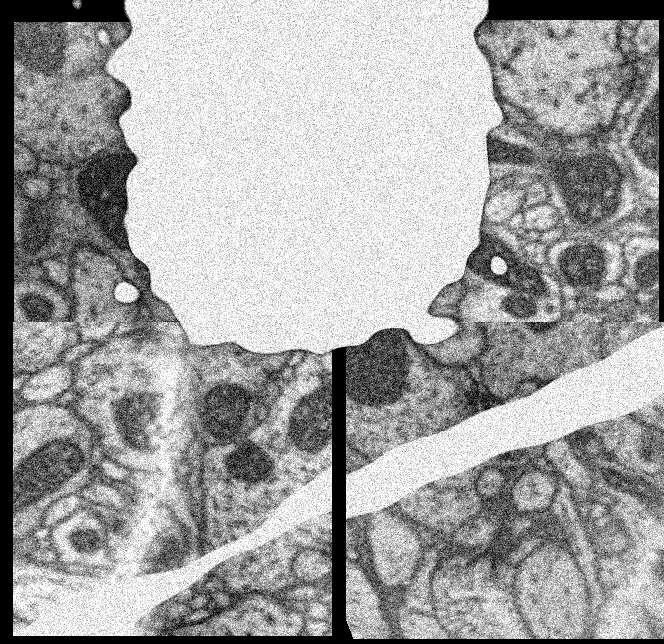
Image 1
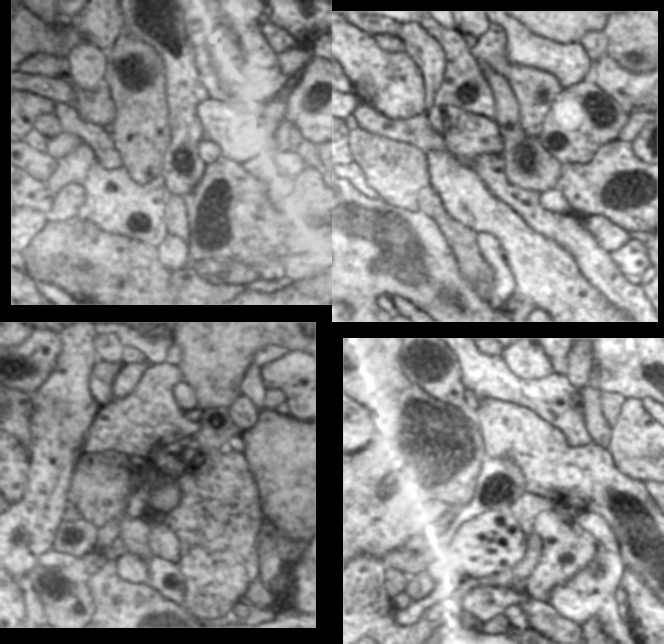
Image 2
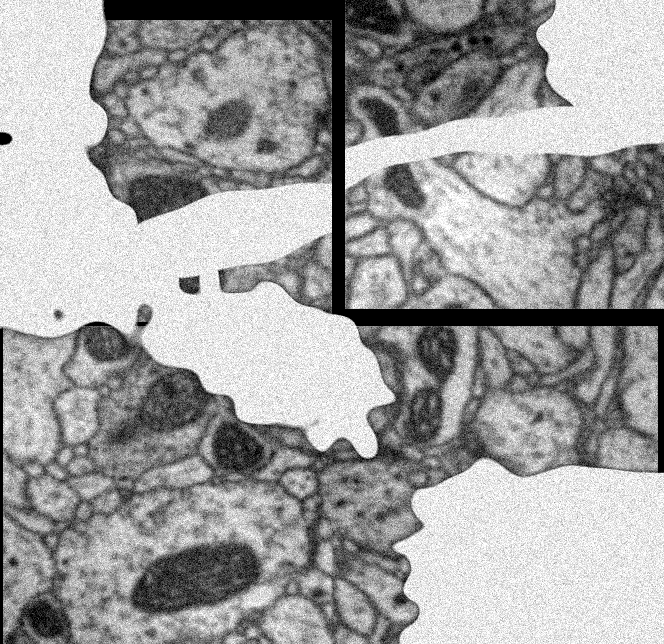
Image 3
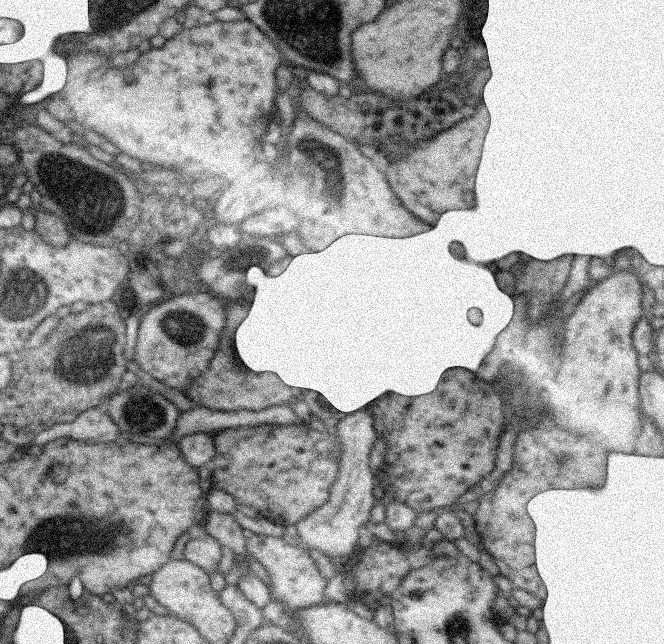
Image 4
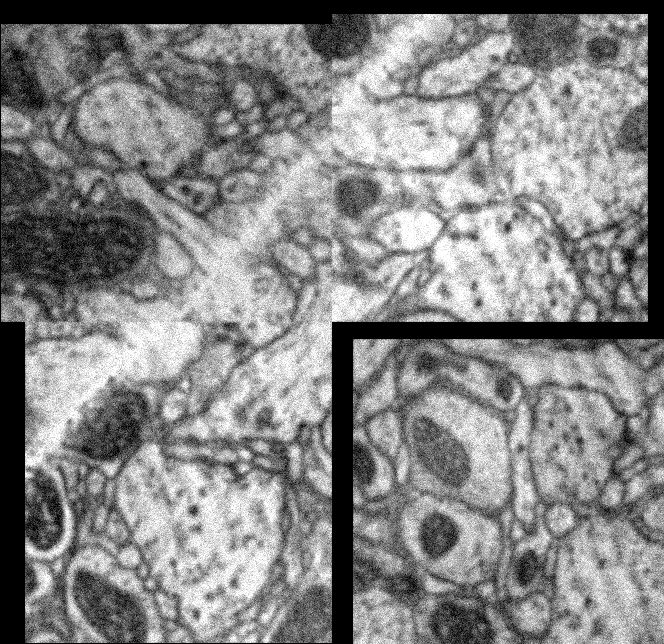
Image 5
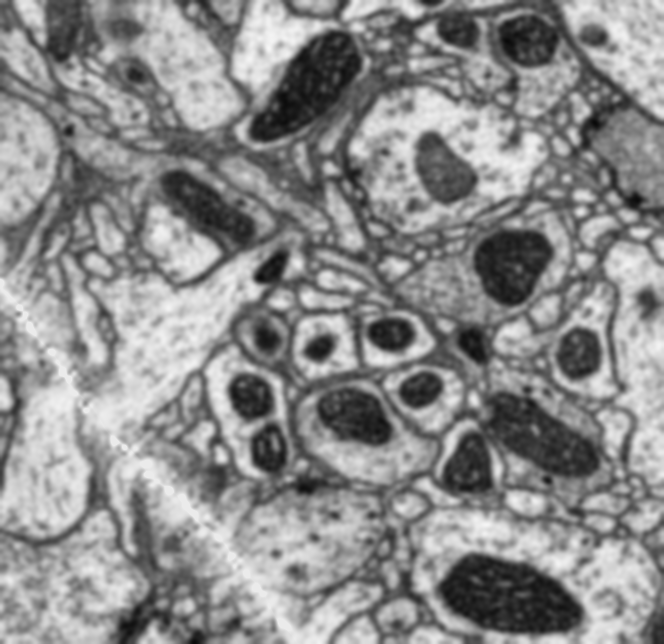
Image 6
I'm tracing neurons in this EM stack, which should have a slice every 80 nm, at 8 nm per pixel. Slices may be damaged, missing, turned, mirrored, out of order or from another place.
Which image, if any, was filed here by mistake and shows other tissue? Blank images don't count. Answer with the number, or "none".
2

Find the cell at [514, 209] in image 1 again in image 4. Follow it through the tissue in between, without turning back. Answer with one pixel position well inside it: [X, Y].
[189, 114]

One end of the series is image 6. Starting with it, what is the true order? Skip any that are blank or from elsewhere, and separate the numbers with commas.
6, 3, 4, 5, 1

